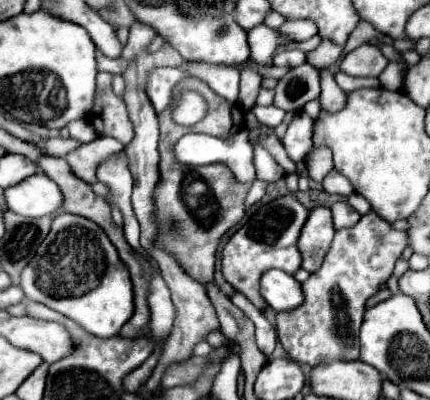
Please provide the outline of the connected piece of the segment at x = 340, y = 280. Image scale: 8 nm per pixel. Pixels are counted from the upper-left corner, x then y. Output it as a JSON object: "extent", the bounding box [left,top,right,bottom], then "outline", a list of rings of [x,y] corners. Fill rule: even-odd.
{"extent":[277,211,409,367],"outline":[[[369,211],[361,217],[355,227],[339,229],[335,233],[333,245],[325,255],[319,271],[315,271],[305,283],[305,303],[295,311],[277,313],[277,337],[289,359],[301,365],[319,367],[321,363],[333,361],[357,361],[359,359],[359,327],[365,313],[365,303],[373,297],[383,283],[393,273],[395,261],[401,257],[409,237],[405,231],[397,231],[381,219],[377,213]],[[337,303],[347,303],[347,335],[339,335]]]}

